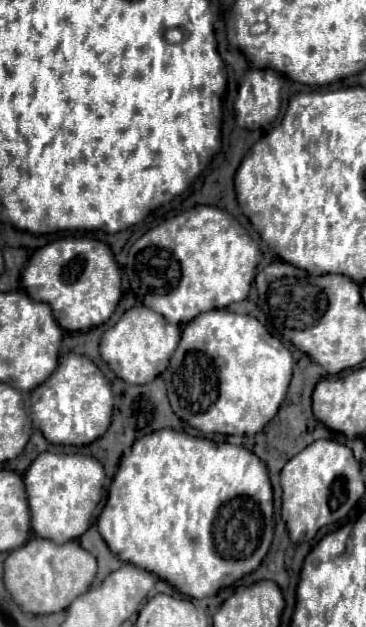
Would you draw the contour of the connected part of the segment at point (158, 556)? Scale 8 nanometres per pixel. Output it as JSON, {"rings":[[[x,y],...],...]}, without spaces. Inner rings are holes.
{"rings":[[[171,428],[151,432],[143,438],[139,438],[133,444],[130,453],[121,458],[119,470],[117,470],[117,474],[115,474],[115,478],[113,478],[109,487],[105,508],[103,508],[103,512],[97,520],[97,526],[99,526],[101,536],[107,542],[109,550],[119,560],[141,566],[143,570],[157,574],[161,580],[171,584],[175,590],[179,590],[181,594],[187,594],[191,598],[215,596],[221,588],[231,586],[233,582],[237,582],[245,574],[253,572],[261,564],[261,560],[265,558],[265,554],[271,546],[271,538],[273,538],[273,490],[271,490],[267,466],[265,466],[265,462],[261,462],[253,452],[249,452],[243,446],[233,446],[233,444],[227,444],[227,442],[215,444],[211,440],[195,438],[195,436],[189,436],[185,432],[177,432],[177,430],[171,430]]]}

